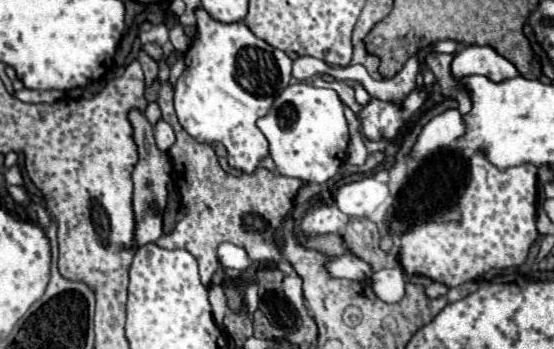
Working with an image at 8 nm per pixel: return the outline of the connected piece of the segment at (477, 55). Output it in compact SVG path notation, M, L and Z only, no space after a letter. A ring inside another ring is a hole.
M470 45L456 51L450 63L450 71L460 87L462 87L462 79L466 79L468 75L484 75L494 83L518 75L516 67L510 61L500 57L492 47L480 47L480 45Z

